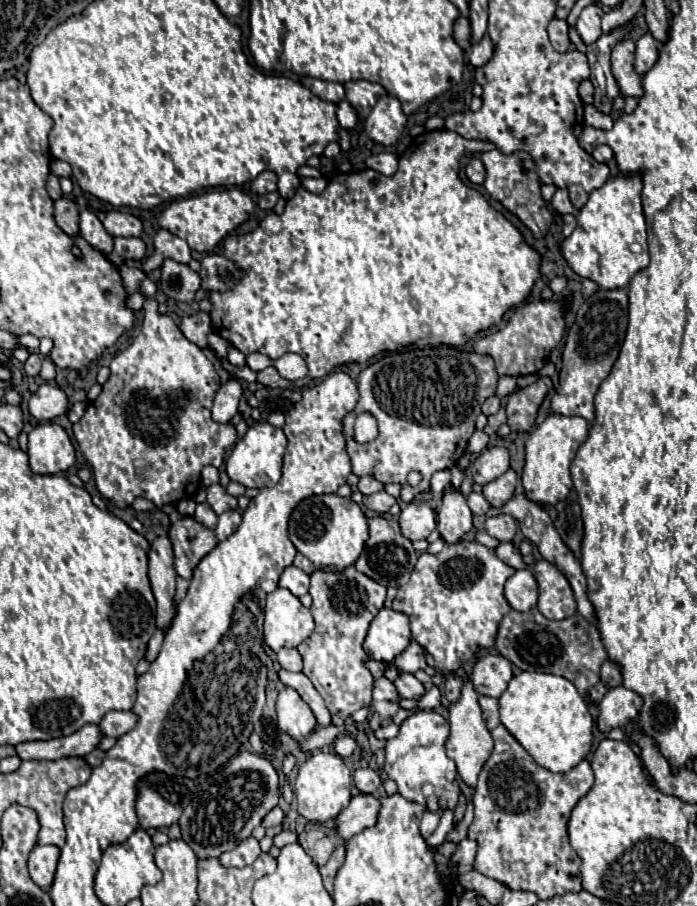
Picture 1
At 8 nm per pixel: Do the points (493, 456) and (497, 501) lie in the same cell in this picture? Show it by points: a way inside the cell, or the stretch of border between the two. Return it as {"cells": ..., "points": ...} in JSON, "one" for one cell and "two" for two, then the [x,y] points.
{"cells":"two","points":[[483,486],[501,477],[511,468]]}

